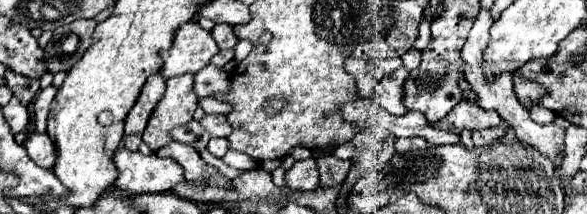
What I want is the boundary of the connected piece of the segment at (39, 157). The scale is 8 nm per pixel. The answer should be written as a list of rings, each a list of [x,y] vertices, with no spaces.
[[[33,132],[33,134],[27,136],[27,140],[25,140],[23,146],[25,146],[29,158],[37,166],[53,168],[53,164],[55,164],[55,146],[53,146],[53,142],[51,142],[51,138],[47,134]]]

